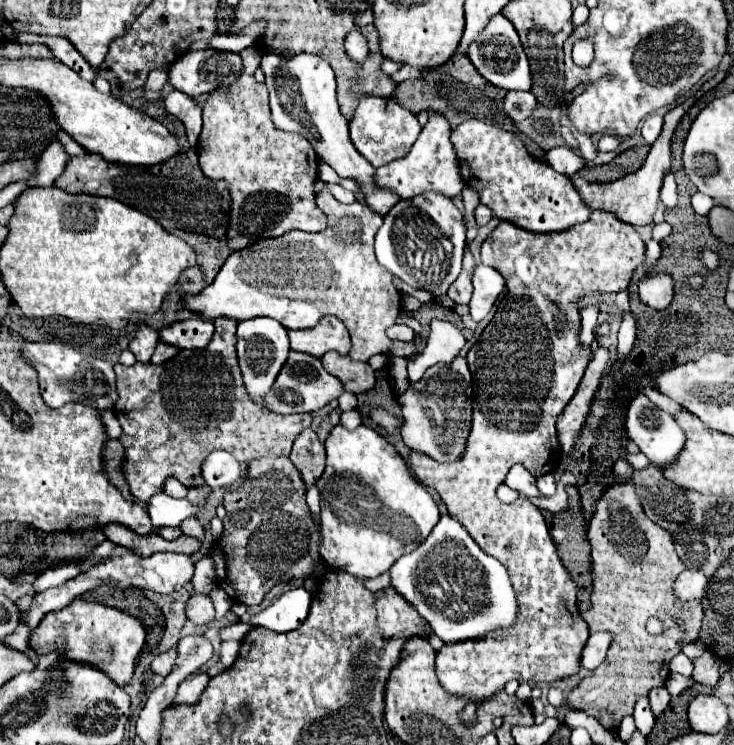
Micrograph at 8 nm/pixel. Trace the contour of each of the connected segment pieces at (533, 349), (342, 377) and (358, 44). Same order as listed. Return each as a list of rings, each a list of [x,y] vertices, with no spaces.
[[[594,210],[588,222],[560,234],[532,234],[510,222],[500,222],[482,244],[482,264],[496,268],[504,276],[508,294],[466,356],[474,382],[474,420],[464,458],[438,464],[426,454],[412,452],[410,460],[406,460],[418,482],[436,488],[448,506],[448,514],[460,520],[474,542],[506,566],[512,588],[518,594],[518,622],[512,630],[496,630],[472,642],[456,642],[456,646],[444,644],[436,652],[438,680],[452,692],[462,692],[480,700],[502,690],[510,680],[554,682],[580,670],[580,652],[588,640],[588,626],[576,608],[576,584],[562,566],[544,516],[538,516],[538,508],[528,499],[502,504],[496,500],[496,488],[504,482],[514,464],[526,466],[536,478],[556,470],[560,462],[556,418],[578,390],[590,354],[590,348],[582,348],[578,342],[580,312],[574,302],[586,292],[612,292],[614,284],[616,292],[622,290],[618,284],[624,284],[626,290],[636,266],[644,262],[644,254],[646,246],[636,228],[602,210]]]
[[[326,352],[320,360],[326,372],[336,376],[344,384],[346,392],[362,394],[368,392],[376,382],[374,370],[368,362],[356,362],[350,356],[340,356],[336,352]]]
[[[352,30],[346,36],[346,52],[354,62],[364,62],[364,58],[368,56],[368,44],[364,40],[364,36],[358,30]]]

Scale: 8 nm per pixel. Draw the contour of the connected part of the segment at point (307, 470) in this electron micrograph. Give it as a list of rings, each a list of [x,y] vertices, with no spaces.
[[[306,428],[296,438],[292,452],[290,452],[290,460],[296,466],[296,470],[300,472],[306,488],[314,486],[316,480],[322,476],[326,452],[324,452],[324,446],[320,444],[320,440],[312,428]]]

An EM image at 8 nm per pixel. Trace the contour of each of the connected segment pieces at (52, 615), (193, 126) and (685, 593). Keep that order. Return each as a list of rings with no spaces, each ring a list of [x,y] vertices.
[[[76,598],[70,606],[58,612],[48,612],[42,618],[40,626],[30,632],[30,648],[36,654],[60,652],[72,662],[96,666],[98,670],[108,674],[120,688],[124,688],[132,680],[136,658],[144,646],[144,638],[146,630],[134,616],[116,608]]]
[[[174,90],[164,98],[164,108],[184,124],[190,144],[196,146],[202,128],[202,108],[196,104],[196,100],[188,98],[184,92]]]
[[[684,570],[676,580],[676,596],[682,600],[700,602],[706,596],[708,578],[700,570]]]

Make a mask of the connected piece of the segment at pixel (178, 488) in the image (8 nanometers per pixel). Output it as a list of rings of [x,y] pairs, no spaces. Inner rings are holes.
[[[168,478],[166,482],[164,482],[164,492],[168,494],[168,496],[172,496],[172,498],[186,498],[186,486],[182,484],[182,482],[178,482],[176,478]]]

